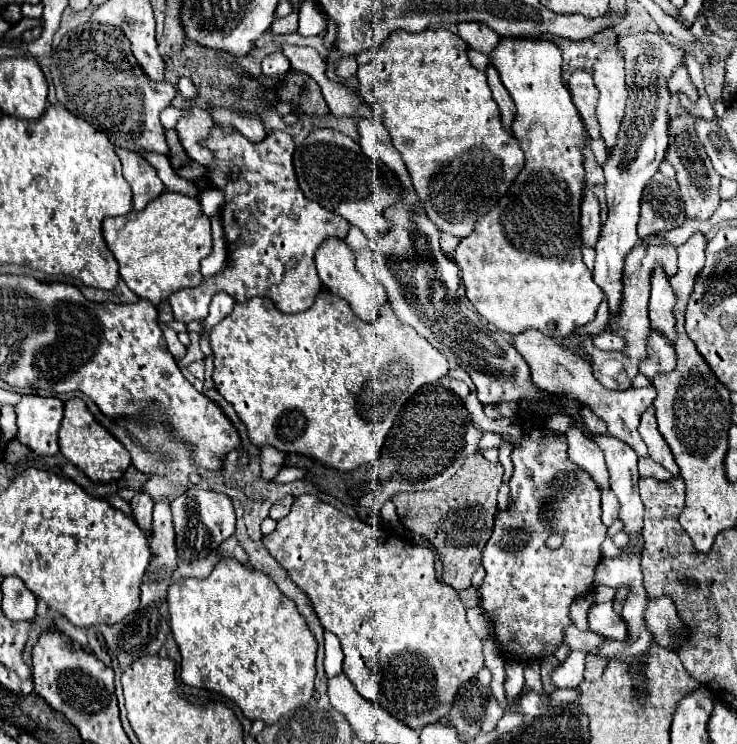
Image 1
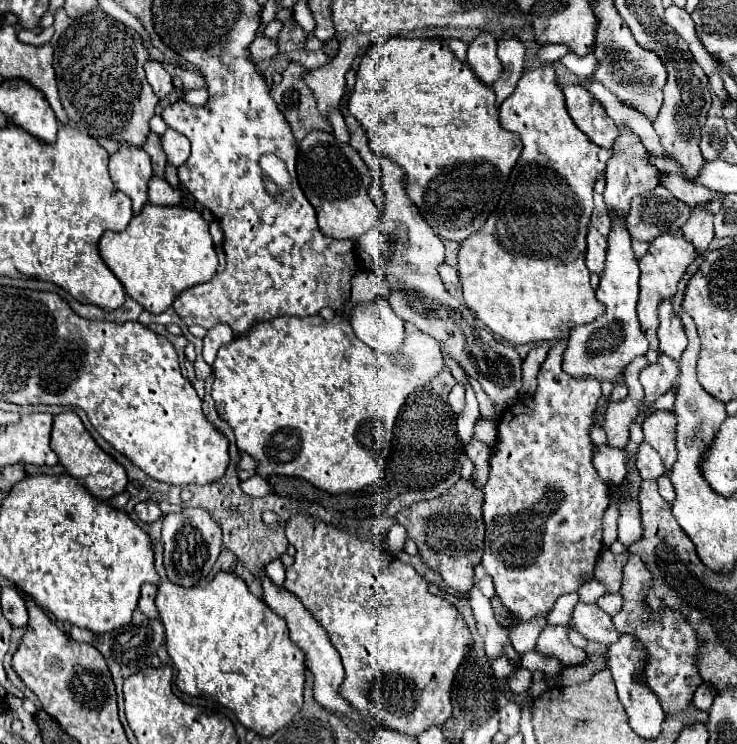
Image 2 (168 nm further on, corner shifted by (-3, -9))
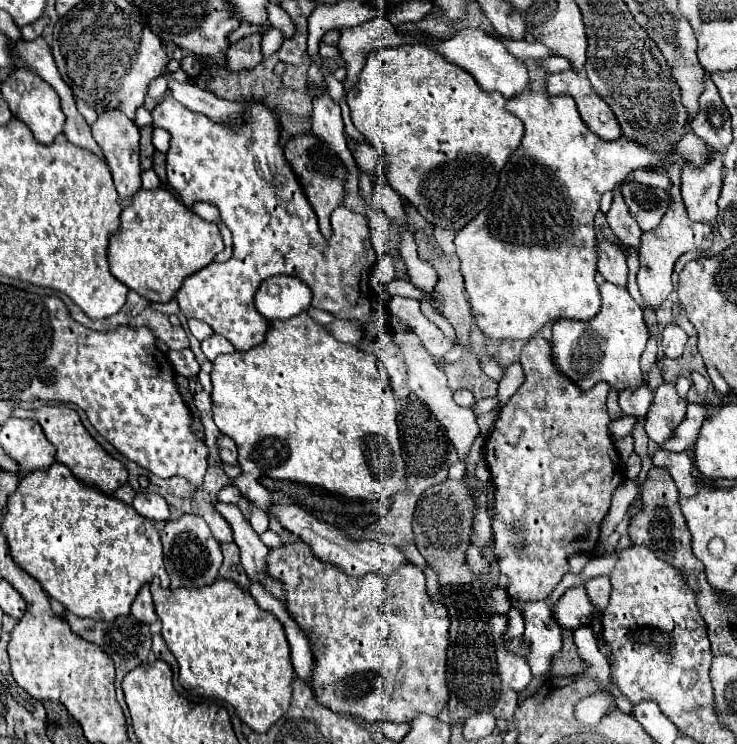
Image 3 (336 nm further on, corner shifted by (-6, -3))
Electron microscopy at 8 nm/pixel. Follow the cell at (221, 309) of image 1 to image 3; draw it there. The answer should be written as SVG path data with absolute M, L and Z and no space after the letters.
M215 333L201 343L201 349L203 349L207 359L215 359L221 353L233 353L235 351L235 347L231 345L229 339L223 339L221 335L215 335Z

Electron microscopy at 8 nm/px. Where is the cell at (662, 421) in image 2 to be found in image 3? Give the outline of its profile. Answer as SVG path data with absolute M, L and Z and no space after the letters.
M663 383L657 387L653 403L645 417L645 431L651 441L663 445L675 435L675 429L683 421L687 411L687 401L675 393L673 383Z

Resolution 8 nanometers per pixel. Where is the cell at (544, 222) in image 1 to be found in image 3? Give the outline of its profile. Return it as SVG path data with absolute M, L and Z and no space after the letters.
M527 87L519 95L507 99L505 109L523 121L525 135L499 175L499 187L493 201L457 233L455 247L477 325L493 339L531 339L545 323L559 317L587 321L599 313L601 295L593 279L597 271L593 217L599 211L601 195L611 191L639 167L685 167L689 163L693 167L703 167L711 161L713 149L691 129L683 133L667 155L659 155L627 137L603 141L583 123L577 105L569 95L551 97L545 87Z

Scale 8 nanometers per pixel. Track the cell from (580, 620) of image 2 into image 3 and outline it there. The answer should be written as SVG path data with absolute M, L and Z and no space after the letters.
M575 587L569 589L553 607L555 619L563 629L575 629L581 627L583 623L591 623L593 619L603 617L603 611L595 607L585 591L585 587Z

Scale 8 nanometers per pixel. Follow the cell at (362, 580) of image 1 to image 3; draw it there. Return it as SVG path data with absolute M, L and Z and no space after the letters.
M297 541L281 549L271 549L267 557L267 571L271 577L285 583L287 607L299 627L309 631L315 643L321 643L323 647L323 653L317 653L313 673L315 697L321 705L341 715L363 717L371 723L411 723L421 713L431 717L441 713L441 707L449 701L445 683L449 613L443 601L431 599L425 575L415 563L403 563L391 579L383 579L381 575L363 575L363 579L355 579L333 563L321 561L307 543Z

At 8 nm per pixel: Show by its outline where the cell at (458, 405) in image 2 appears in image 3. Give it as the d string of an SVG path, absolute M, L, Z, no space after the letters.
M457 389L457 391L453 393L453 399L455 399L455 403L459 403L461 407L473 407L473 405L477 403L477 399L473 397L473 393L467 391L467 389Z

